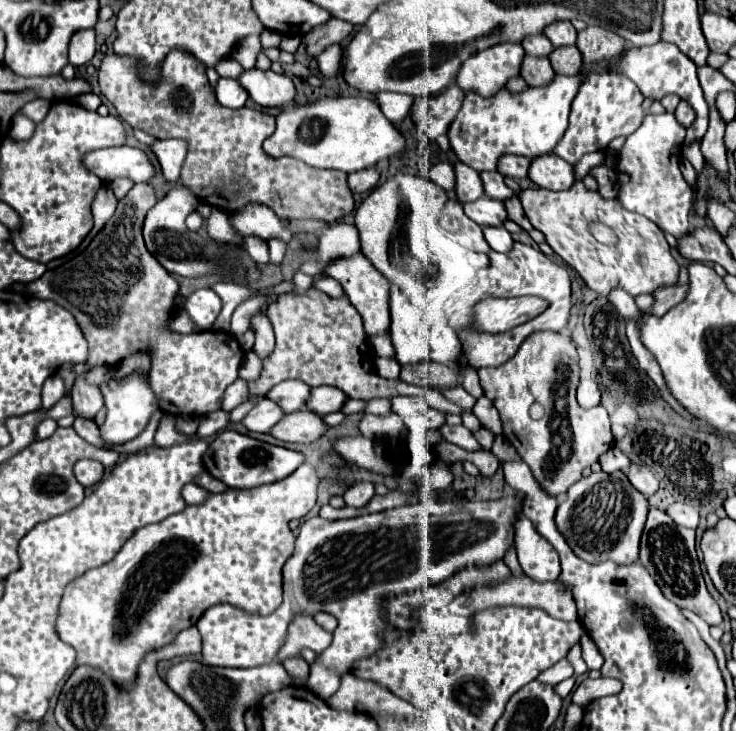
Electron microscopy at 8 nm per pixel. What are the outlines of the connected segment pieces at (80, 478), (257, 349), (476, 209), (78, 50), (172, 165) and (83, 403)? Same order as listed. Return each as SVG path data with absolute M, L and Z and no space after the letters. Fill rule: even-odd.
M79 460L75 464L75 478L81 486L95 486L103 478L103 464L95 460Z
M257 314L253 318L253 326L251 330L255 332L255 346L253 346L253 352L265 360L265 356L269 356L273 352L273 328L271 328L271 322L267 320L267 316L263 314Z
M483 196L483 198L475 200L475 202L463 204L463 210L479 226L503 226L505 220L507 220L505 202L491 200L487 196Z
M94 29L81 30L75 33L69 43L69 63L73 66L87 64L96 52L96 33Z
M157 140L151 150L157 154L161 170L169 182L179 178L183 160L187 156L187 142L185 140Z
M79 376L73 386L73 408L85 420L93 420L95 414L103 408L103 396L101 396L99 388L89 386L83 380L83 376Z

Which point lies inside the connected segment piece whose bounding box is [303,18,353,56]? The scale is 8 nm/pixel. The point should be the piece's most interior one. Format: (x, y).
(334, 31)

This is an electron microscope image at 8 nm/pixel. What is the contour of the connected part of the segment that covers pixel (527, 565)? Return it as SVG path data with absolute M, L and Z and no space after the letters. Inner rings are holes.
M531 520L515 524L515 550L523 572L535 582L553 582L559 578L559 556L555 548L535 532Z

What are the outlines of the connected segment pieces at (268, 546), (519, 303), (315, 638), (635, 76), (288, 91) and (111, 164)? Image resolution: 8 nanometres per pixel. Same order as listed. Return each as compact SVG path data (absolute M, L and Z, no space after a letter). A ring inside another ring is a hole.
M301 464L291 476L287 476L285 480L281 482L275 482L275 484L263 484L263 486L255 486L251 490L227 490L223 494L211 494L207 502L203 504L197 504L197 506L187 506L183 512L179 514L173 514L173 516L167 516L165 520L157 522L157 524L151 524L151 526L145 526L145 528L139 528L123 546L121 550L117 552L117 556L99 566L99 568L93 568L89 572L85 572L83 576L79 576L77 580L73 580L67 588L65 588L65 594L63 594L63 602L61 602L61 614L59 614L59 620L57 620L57 634L63 642L67 642L69 646L73 646L77 650L77 660L75 660L75 666L91 666L91 668L101 668L103 674L107 674L109 680L113 680L113 684L117 688L123 688L123 690L131 690L135 684L137 684L137 670L139 670L139 664L141 660L145 658L145 654L149 652L155 652L155 650L161 650L165 648L167 644L171 644L177 634L189 626L195 626L197 620L201 618L201 614L209 608L209 606L215 606L215 604L231 604L231 606L237 606L249 614L261 614L261 616L267 616L271 612L275 612L275 608L279 608L281 604L281 568L285 564L285 560L293 554L293 542L295 542L295 536L289 528L289 520L293 518L303 518L307 516L307 512L315 506L315 500L317 500L317 488L319 488L319 476L315 474L315 466L311 464Z
M487 296L479 300L479 304L475 304L471 328L479 328L479 332L507 332L539 316L543 308L547 308L547 302L539 300L539 296L519 296L519 298Z
M297 616L289 628L291 630L287 634L287 640L285 640L285 644L277 656L279 664L287 658L299 656L303 648L311 648L317 654L321 654L331 644L331 634L327 630L323 630L313 618Z
M659 40L653 46L643 46L643 48L635 48L629 46L625 50L625 54L621 56L617 70L627 76L629 80L633 80L639 90L645 96L653 96L657 100L661 100L667 94L677 94L681 96L681 100L687 100L693 110L697 112L697 122L691 126L691 132L687 132L685 144L697 138L703 138L703 134L707 132L707 122L709 122L709 110L707 110L707 102L703 98L703 90L697 78L697 64L691 64L691 60L687 60L687 56L683 56L683 52L679 52L679 48L675 48L675 44L667 44L665 40Z
M245 70L239 78L241 86L249 96L263 108L285 108L295 104L295 84L285 74L275 74L273 70Z
M131 146L89 152L85 158L85 166L105 182L111 182L115 178L149 182L155 176L155 166L151 164L149 156L143 150Z

